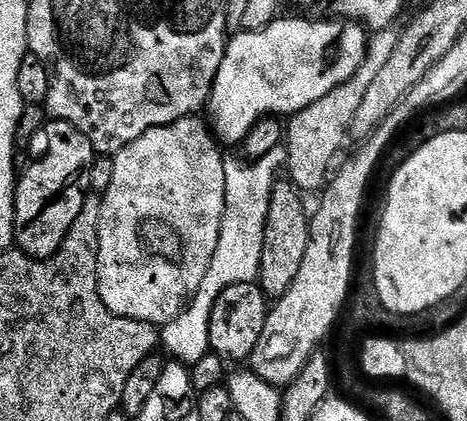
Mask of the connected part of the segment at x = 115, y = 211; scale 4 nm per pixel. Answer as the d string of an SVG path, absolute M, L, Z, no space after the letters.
M197 115L185 116L175 124L165 124L148 130L143 136L136 138L136 142L124 146L113 157L115 169L112 184L102 196L102 209L98 219L98 289L104 306L108 306L108 310L112 310L112 314L120 318L132 318L136 322L165 326L186 309L196 290L200 290L200 282L204 282L204 274L208 274L208 266L212 266L212 254L216 254L216 246L220 242L220 230L226 209L226 179L224 178L226 160L224 155L222 156L223 149L208 127L207 121L198 119L202 118Z

